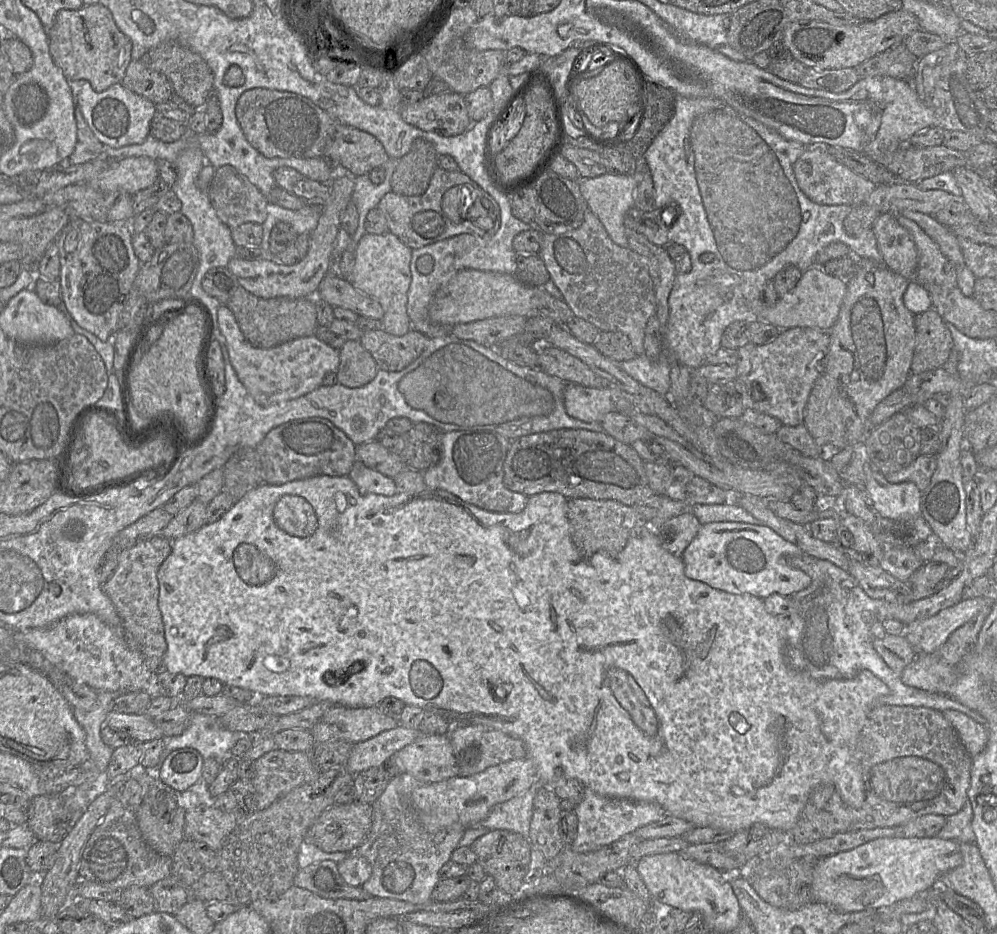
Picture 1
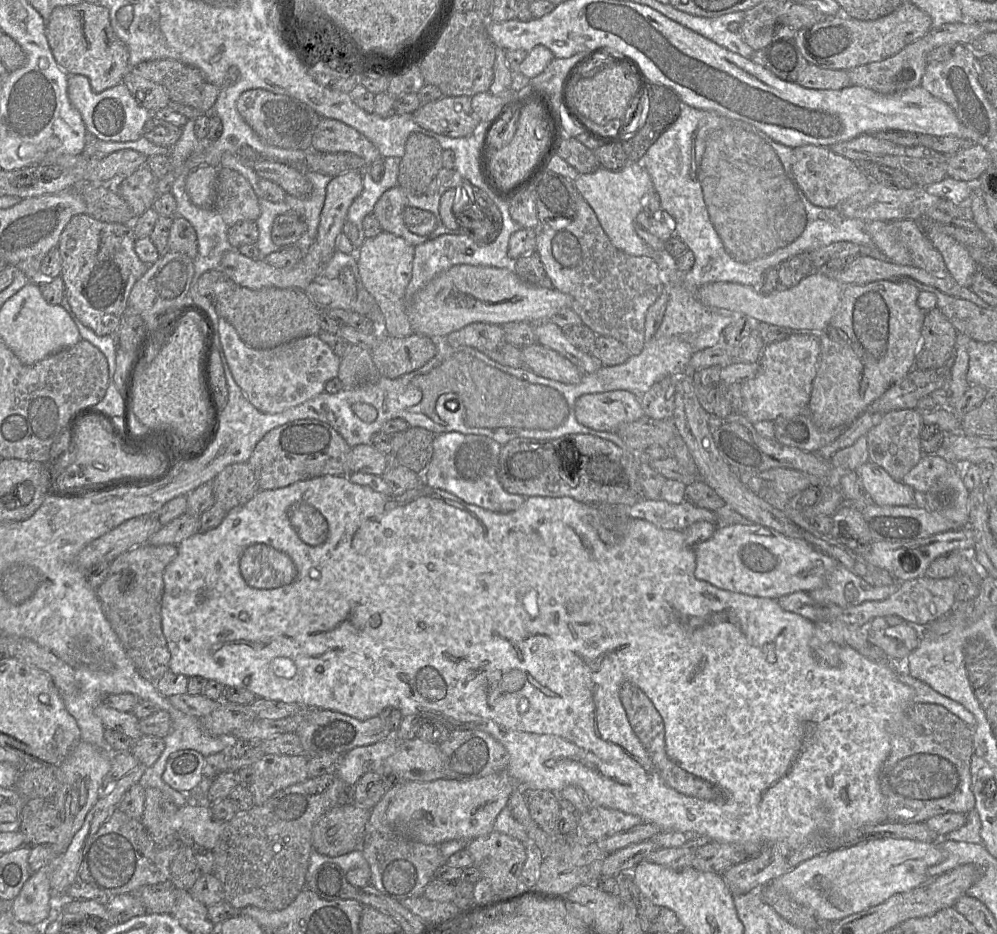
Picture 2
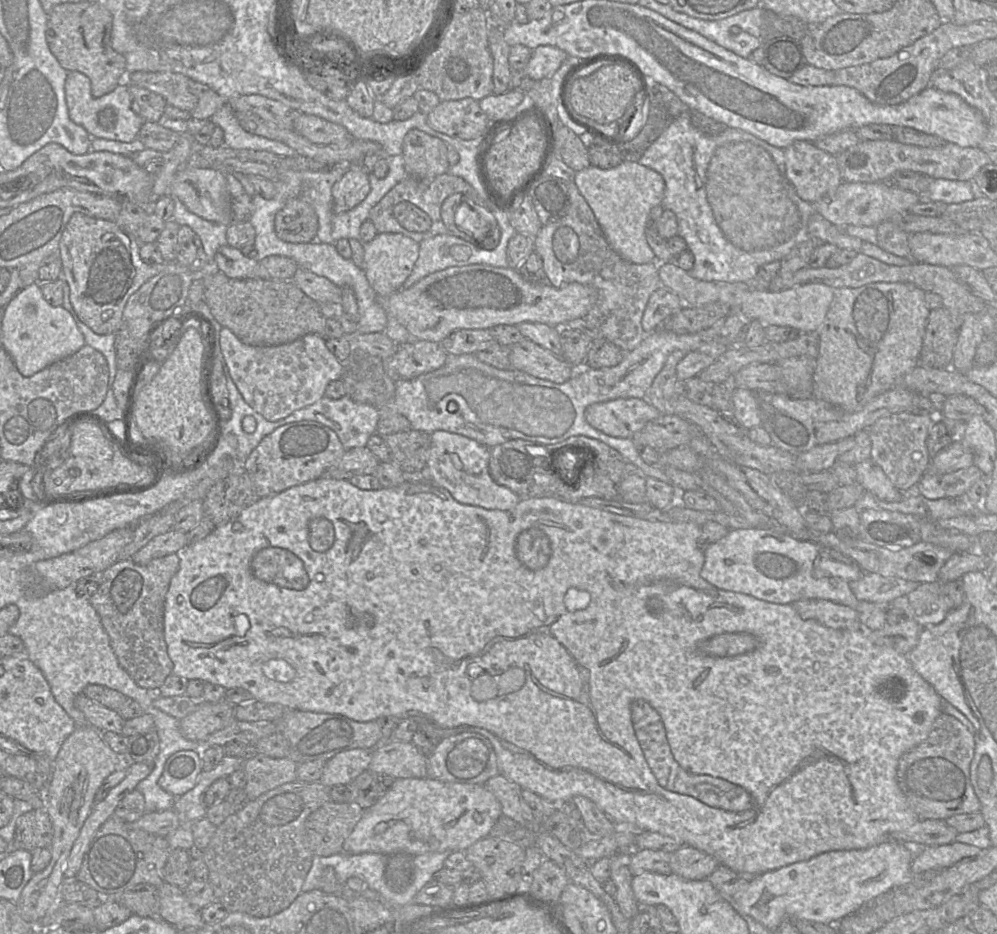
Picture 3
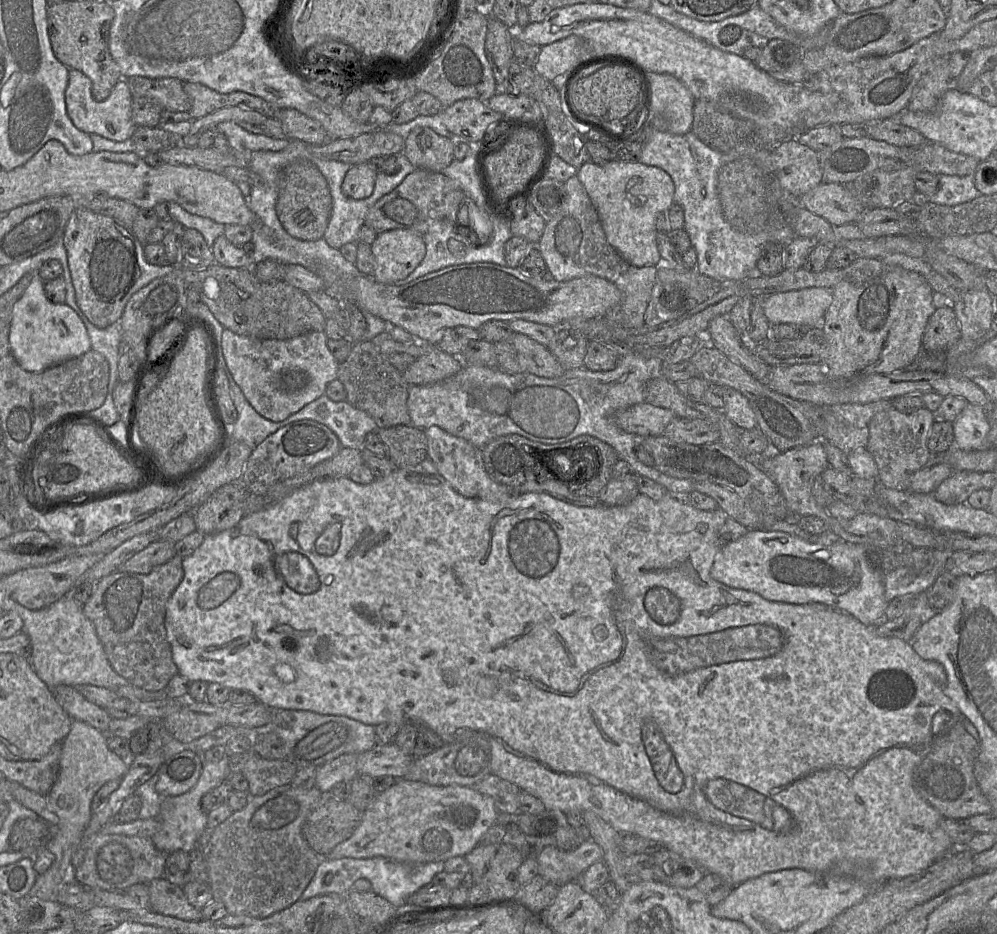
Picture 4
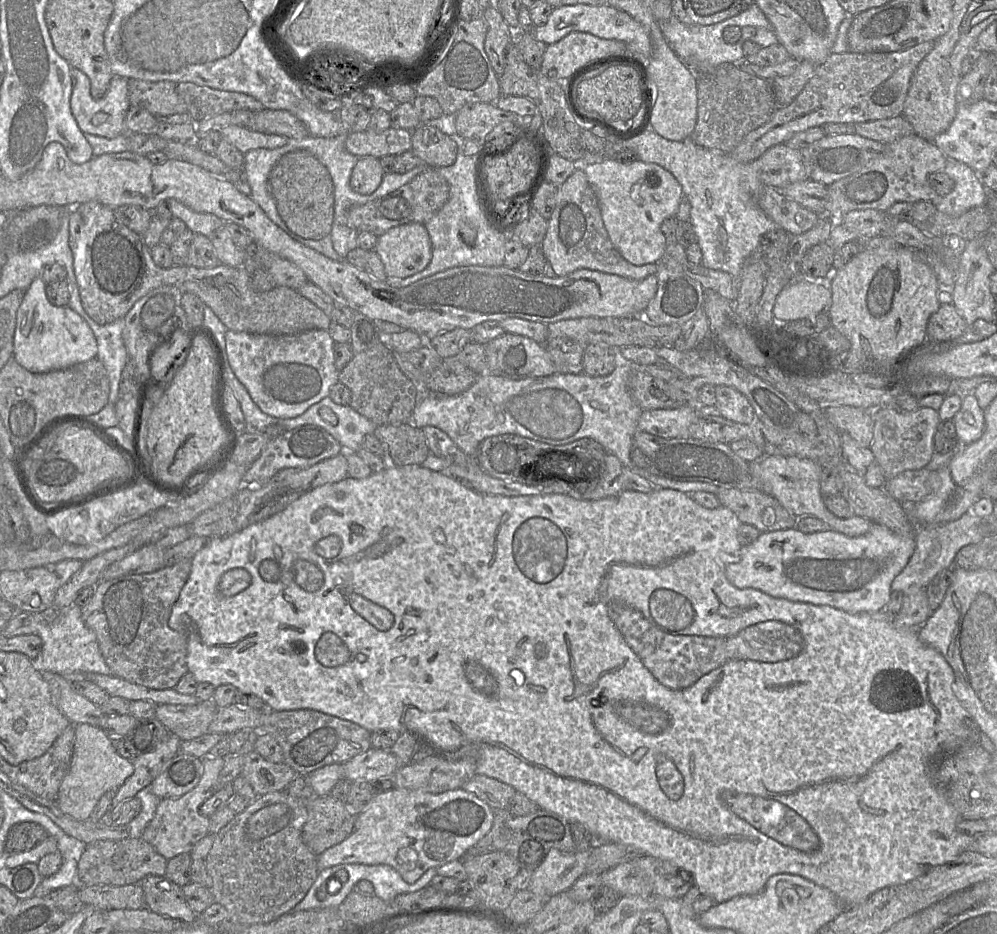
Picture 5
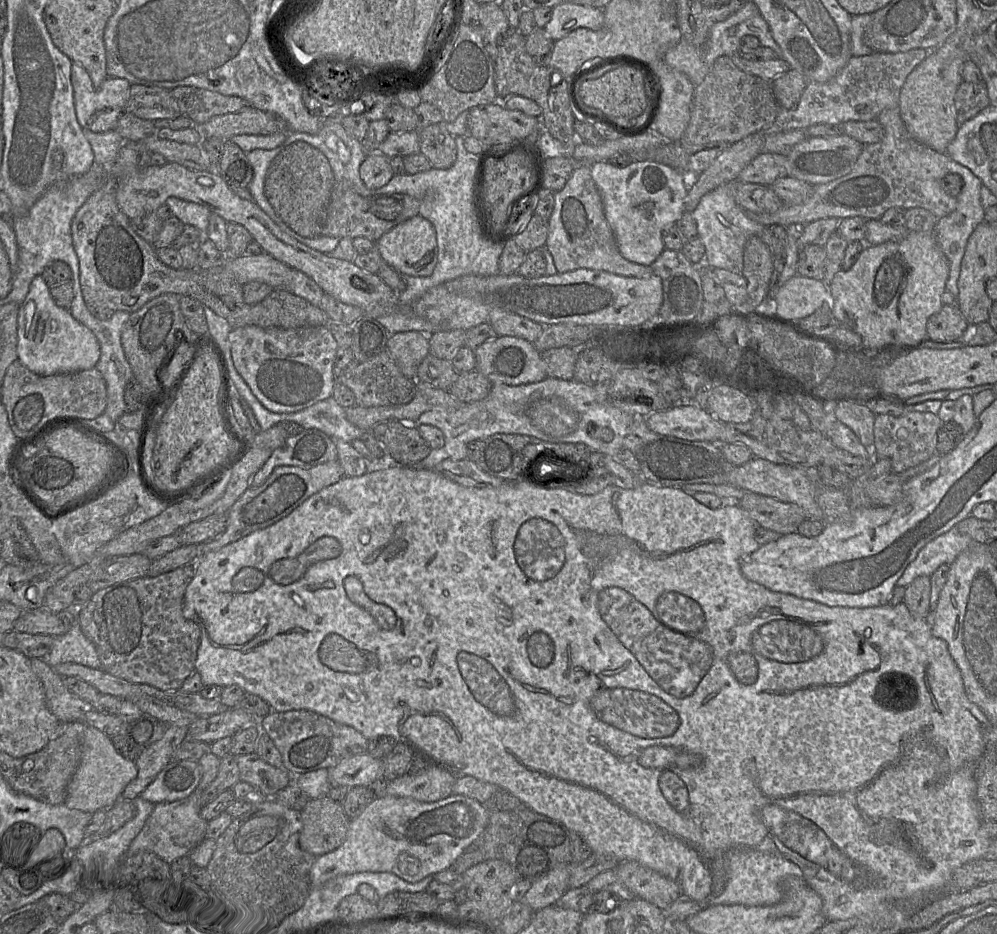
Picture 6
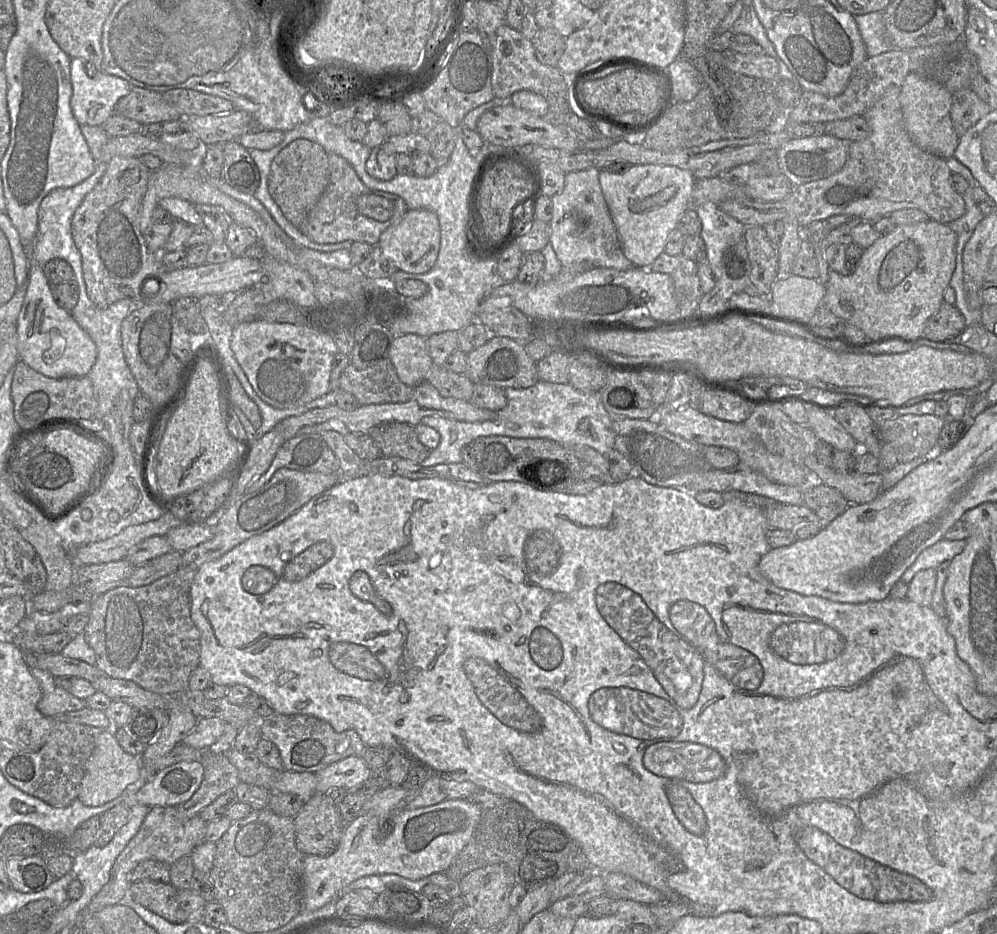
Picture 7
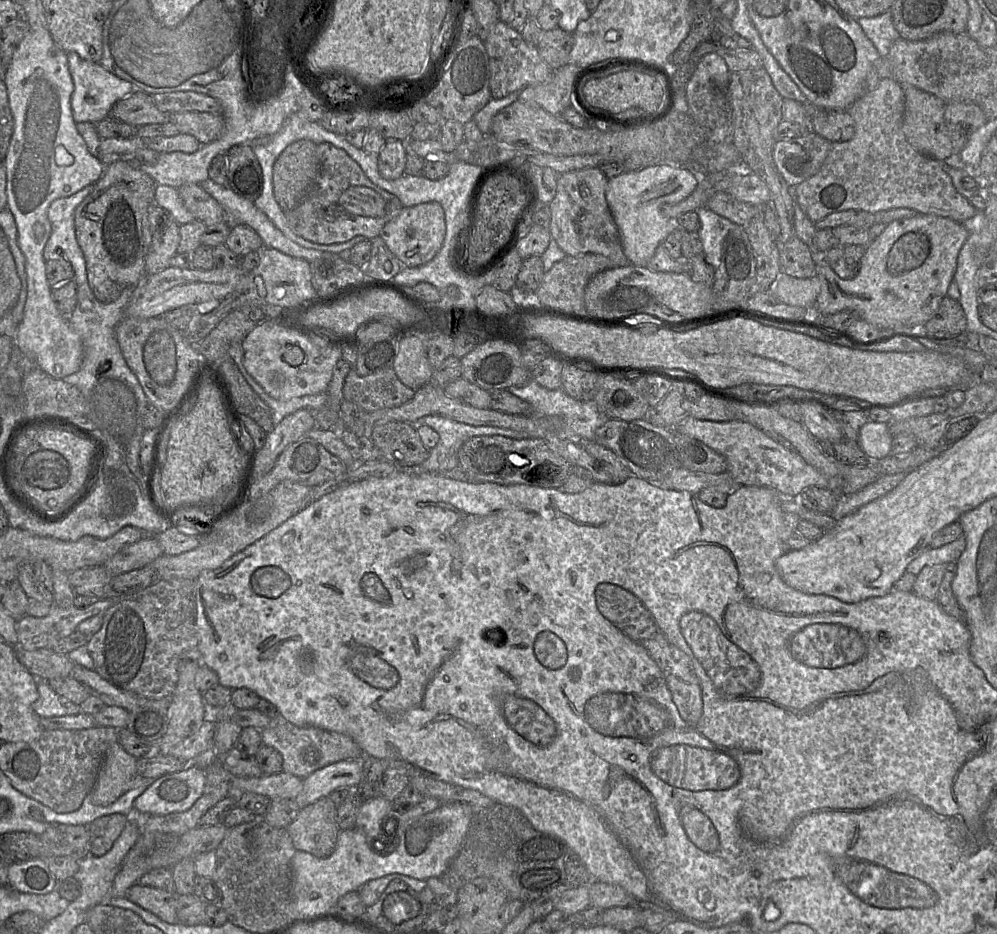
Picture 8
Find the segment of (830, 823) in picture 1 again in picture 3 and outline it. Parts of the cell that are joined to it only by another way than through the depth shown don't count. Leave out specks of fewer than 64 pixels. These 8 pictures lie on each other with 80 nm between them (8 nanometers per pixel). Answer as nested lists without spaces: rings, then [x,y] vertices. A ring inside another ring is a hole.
[[[941,713],[926,740],[899,759],[896,781],[919,820],[946,820],[958,814],[980,812],[981,804],[970,780],[975,735],[955,717]]]

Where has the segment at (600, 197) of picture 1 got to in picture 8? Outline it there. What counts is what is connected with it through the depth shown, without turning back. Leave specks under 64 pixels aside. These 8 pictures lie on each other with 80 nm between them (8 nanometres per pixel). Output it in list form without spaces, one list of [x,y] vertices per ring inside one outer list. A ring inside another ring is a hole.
[[[675,164],[651,165],[638,171],[625,171],[608,179],[606,201],[630,264],[647,266],[674,225],[673,221],[662,214],[662,207],[685,200],[697,188],[699,180],[700,177],[693,173],[691,166]]]

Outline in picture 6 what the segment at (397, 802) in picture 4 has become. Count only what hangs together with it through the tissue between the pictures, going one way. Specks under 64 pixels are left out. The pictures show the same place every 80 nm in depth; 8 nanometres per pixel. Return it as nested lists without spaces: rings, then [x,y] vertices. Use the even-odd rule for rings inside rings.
[[[451,794],[435,802],[385,795],[375,798],[355,819],[351,819],[344,842],[335,850],[315,859],[311,868],[312,887],[322,887],[339,875],[359,872],[391,872],[401,879],[416,883],[429,875],[449,869],[463,851],[485,829],[489,818],[486,805],[462,795]]]

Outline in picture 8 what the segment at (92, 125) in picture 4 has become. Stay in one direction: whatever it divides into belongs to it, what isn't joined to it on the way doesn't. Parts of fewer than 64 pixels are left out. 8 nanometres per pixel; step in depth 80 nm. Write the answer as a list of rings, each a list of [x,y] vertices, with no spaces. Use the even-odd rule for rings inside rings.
[[[68,52],[67,59],[73,82],[70,104],[75,123],[98,123],[110,115],[112,107],[119,100],[136,91],[133,84],[110,73],[100,63],[85,60],[75,52]]]

